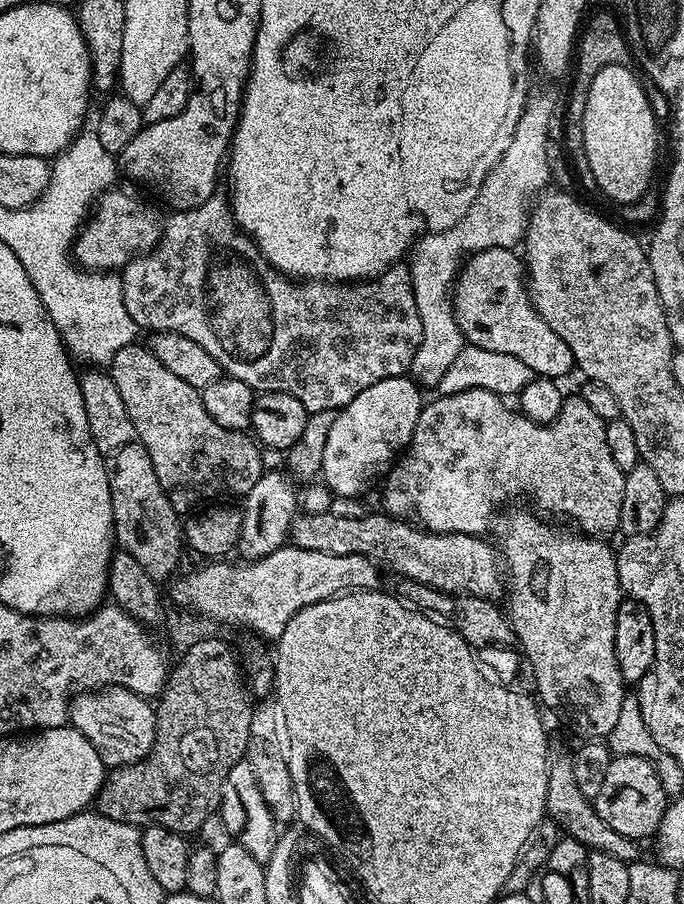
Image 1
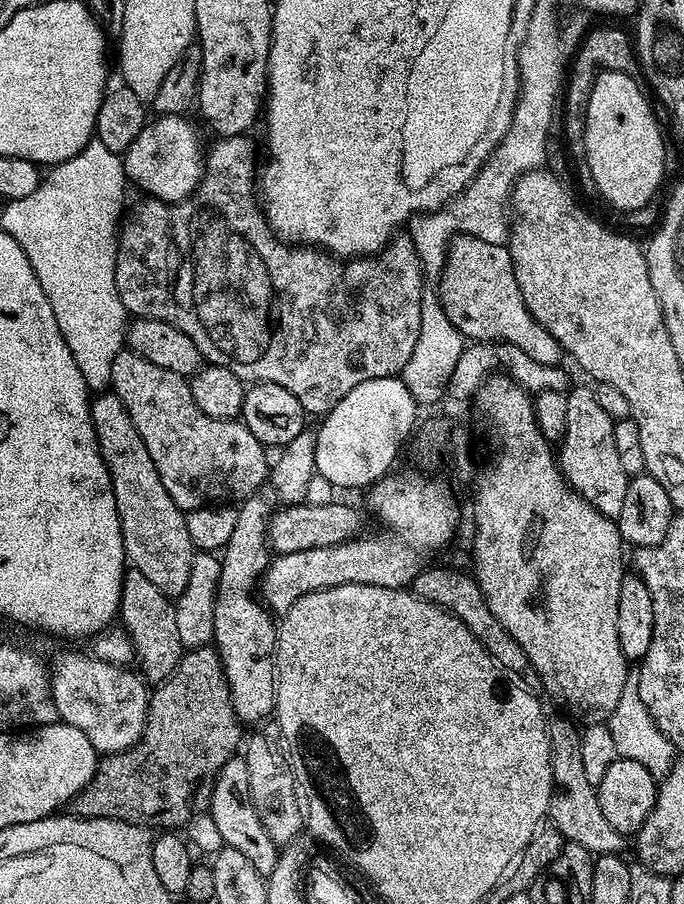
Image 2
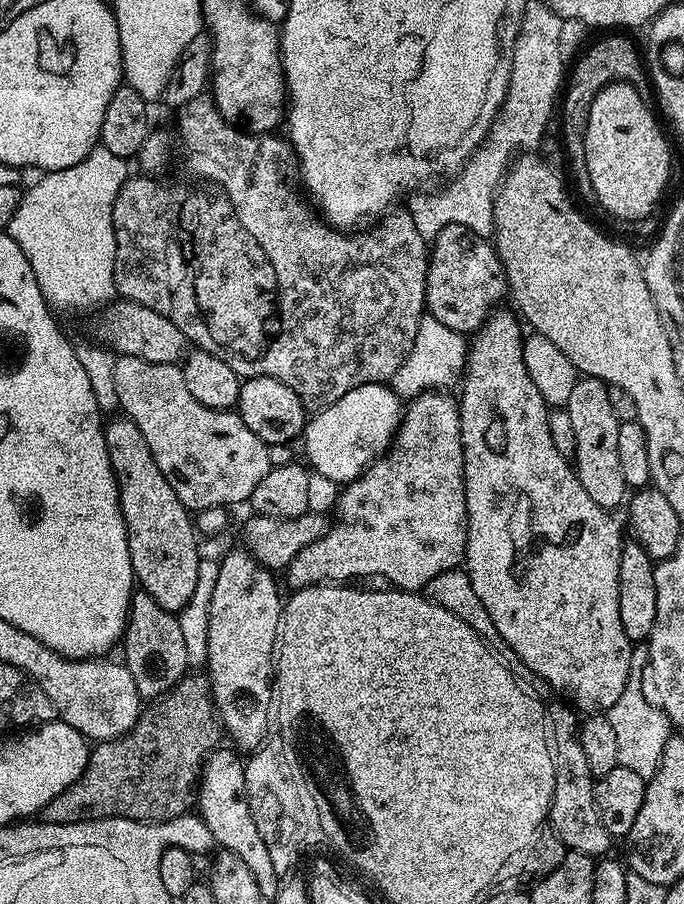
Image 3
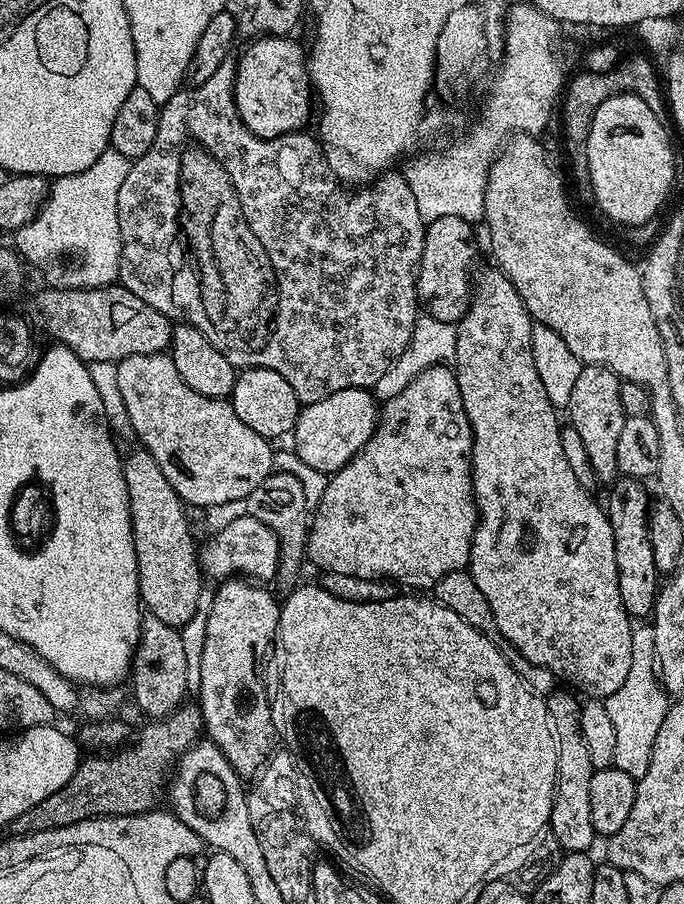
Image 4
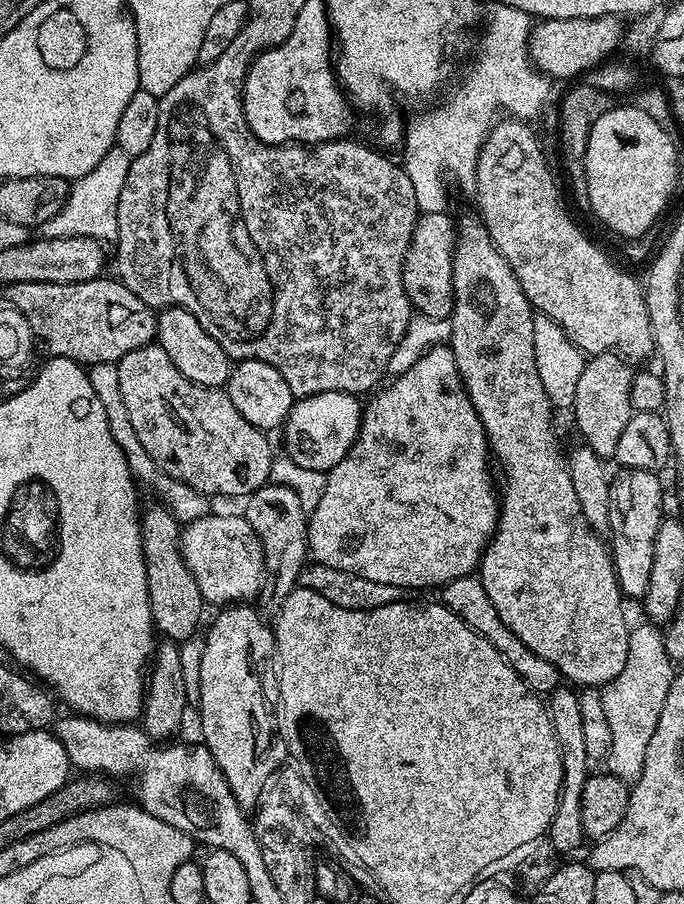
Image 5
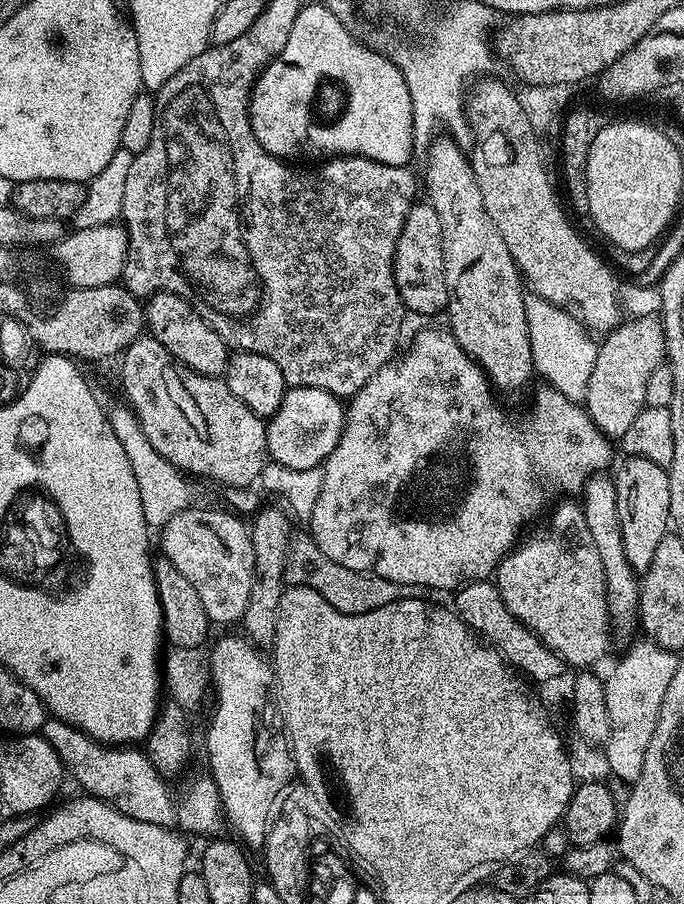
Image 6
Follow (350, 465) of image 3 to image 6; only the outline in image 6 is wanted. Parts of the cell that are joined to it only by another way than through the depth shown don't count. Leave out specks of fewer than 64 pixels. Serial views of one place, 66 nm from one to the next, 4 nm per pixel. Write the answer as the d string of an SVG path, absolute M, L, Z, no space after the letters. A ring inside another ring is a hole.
M310 386L289 387L285 391L282 402L276 405L276 412L266 424L264 437L268 443L267 455L277 464L290 466L290 470L310 470L321 467L325 453L334 450L342 434L345 411L345 405L326 390L318 390ZM323 436L325 453L312 452Z

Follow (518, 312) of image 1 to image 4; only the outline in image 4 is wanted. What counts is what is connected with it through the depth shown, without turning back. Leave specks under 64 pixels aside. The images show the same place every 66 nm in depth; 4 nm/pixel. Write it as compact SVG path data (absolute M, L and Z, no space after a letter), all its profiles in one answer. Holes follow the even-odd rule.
M438 218L425 227L420 270L416 274L416 298L419 307L423 311L425 308L432 315L429 317L437 324L459 325L468 309L474 283L472 263L476 260L476 248L472 245L472 231L474 231L473 225L467 224L462 218Z

